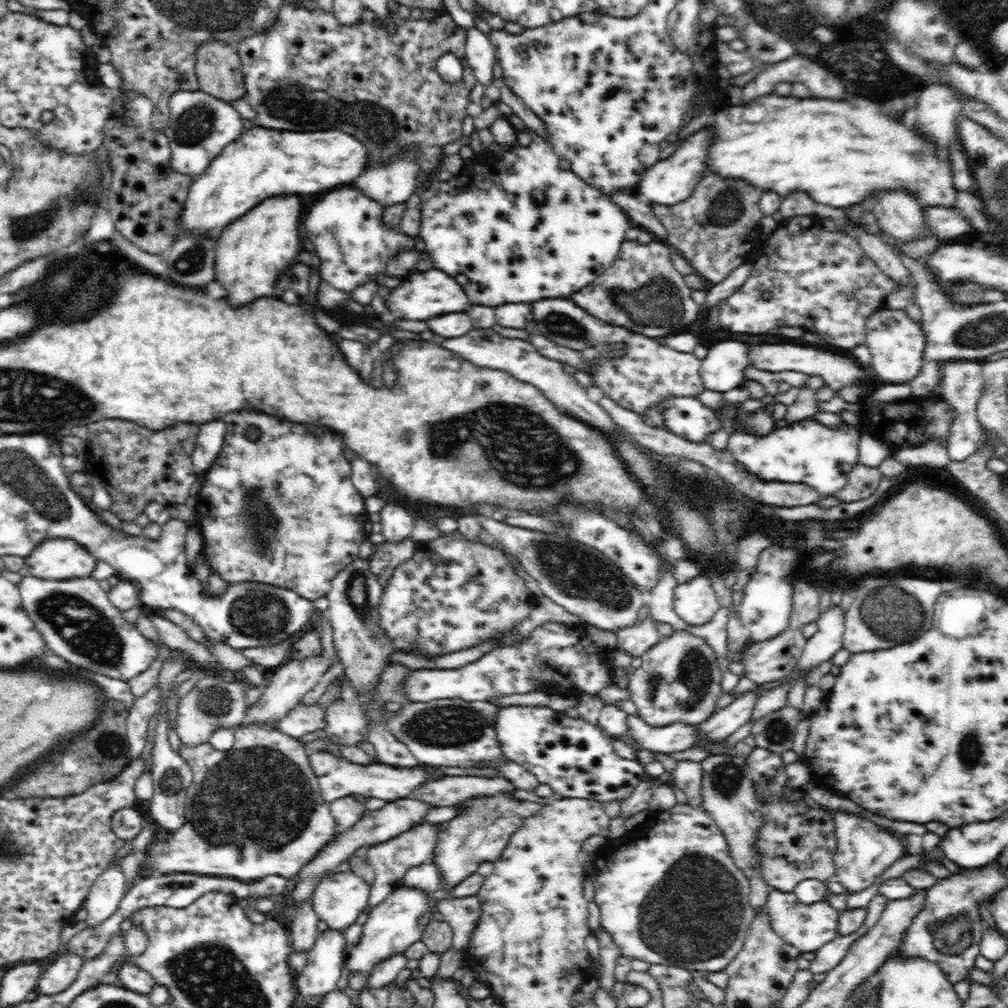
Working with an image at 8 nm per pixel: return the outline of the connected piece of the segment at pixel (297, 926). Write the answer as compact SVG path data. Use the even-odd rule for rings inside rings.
M304 901L295 907L296 913L289 933L294 951L308 952L316 940L318 934L321 933L321 923L318 915L312 907L312 901Z

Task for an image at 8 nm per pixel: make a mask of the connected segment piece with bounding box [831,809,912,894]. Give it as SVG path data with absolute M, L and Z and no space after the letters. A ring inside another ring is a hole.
M832 809L831 812L837 842L833 854L835 879L848 889L848 894L868 888L876 877L892 866L896 860L912 855L912 852L904 847L902 839L888 829L882 828L862 816L857 816L857 814L849 814L843 809Z

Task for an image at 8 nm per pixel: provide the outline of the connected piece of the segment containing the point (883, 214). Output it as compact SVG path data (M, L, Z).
M886 190L874 194L874 199L862 203L859 209L873 213L880 229L898 242L925 238L925 208L905 190Z

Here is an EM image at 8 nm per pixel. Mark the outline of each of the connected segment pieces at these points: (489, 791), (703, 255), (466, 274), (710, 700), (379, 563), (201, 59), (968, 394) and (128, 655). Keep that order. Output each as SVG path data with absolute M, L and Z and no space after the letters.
M445 776L418 786L408 797L414 797L432 807L460 805L468 798L494 796L515 790L514 783L504 777Z
M710 173L700 180L684 202L649 205L668 233L666 244L678 249L698 275L718 284L741 266L740 250L744 248L744 242L752 242L752 238L758 236L758 230L761 230L760 220L764 217L759 205L761 193L758 187L750 185L748 181L722 179L718 173Z
M529 129L528 132L532 137L528 146L516 145L509 151L503 152L499 157L484 155L479 163L468 159L464 162L464 167L461 168L460 172L452 175L448 181L432 182L420 195L422 200L422 226L420 226L419 238L426 245L424 253L431 256L434 269L452 276L452 279L456 280L464 289L464 292L470 298L470 302L474 302L474 304L500 306L500 304L506 304L506 302L535 303L537 300L551 299L552 297L568 297L581 288L592 285L598 276L601 276L610 266L613 266L620 248L625 242L626 231L634 225L625 211L612 202L608 196L604 196L600 190L596 190L594 186L580 180L575 172L560 170L560 166L558 166L560 158L556 155L556 151L546 143L545 139L540 138Z
M675 631L658 644L651 646L642 656L639 668L630 667L627 672L628 688L632 691L630 701L636 704L638 717L652 728L662 728L670 724L690 724L699 726L712 714L715 714L715 703L722 696L720 667L714 651L706 641L687 631Z
M404 539L396 542L384 541L374 546L373 553L368 558L370 570L378 575L378 583L382 588L391 579L392 571L413 555L415 543L411 539Z
M204 41L195 52L195 73L199 88L228 101L245 97L242 63L237 48L226 41Z
M949 361L940 364L940 371L942 372L940 380L942 386L941 397L956 409L956 418L950 424L950 436L948 436L949 441L946 443L946 449L951 460L966 460L976 452L978 442L985 435L976 410L982 388L985 386L982 361Z
M32 573L23 576L17 584L23 609L40 632L45 646L54 654L72 662L73 668L86 669L114 680L130 682L133 676L146 670L154 659L171 657L190 665L190 659L180 651L172 652L158 646L122 616L122 611L112 605L105 592L92 575L71 579L42 579Z

